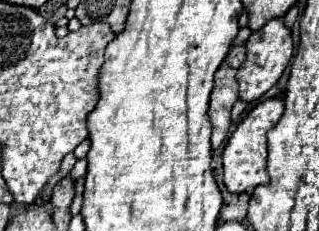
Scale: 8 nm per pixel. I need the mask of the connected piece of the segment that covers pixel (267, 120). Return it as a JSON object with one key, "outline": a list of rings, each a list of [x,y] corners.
{"outline":[[[272,97],[266,101],[260,101],[236,127],[236,131],[230,135],[228,145],[224,147],[222,153],[222,163],[224,163],[224,185],[228,191],[250,191],[256,185],[268,183],[268,173],[266,173],[266,133],[276,125],[280,115],[284,113],[284,101],[280,97]]]}

